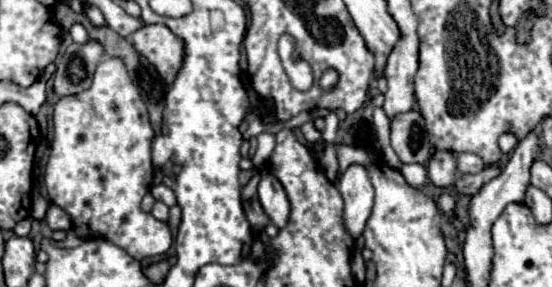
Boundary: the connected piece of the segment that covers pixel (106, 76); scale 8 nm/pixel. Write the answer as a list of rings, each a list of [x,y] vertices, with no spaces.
[[[103,57],[95,71],[93,85],[87,91],[61,97],[57,101],[53,111],[53,127],[55,137],[51,141],[51,155],[45,165],[45,187],[51,203],[59,205],[69,213],[73,221],[73,231],[81,239],[105,237],[107,241],[125,249],[137,261],[167,253],[173,245],[173,237],[167,223],[157,221],[151,213],[145,213],[141,209],[141,199],[153,183],[153,127],[149,123],[147,105],[143,103],[123,63],[119,63],[119,59]]]

